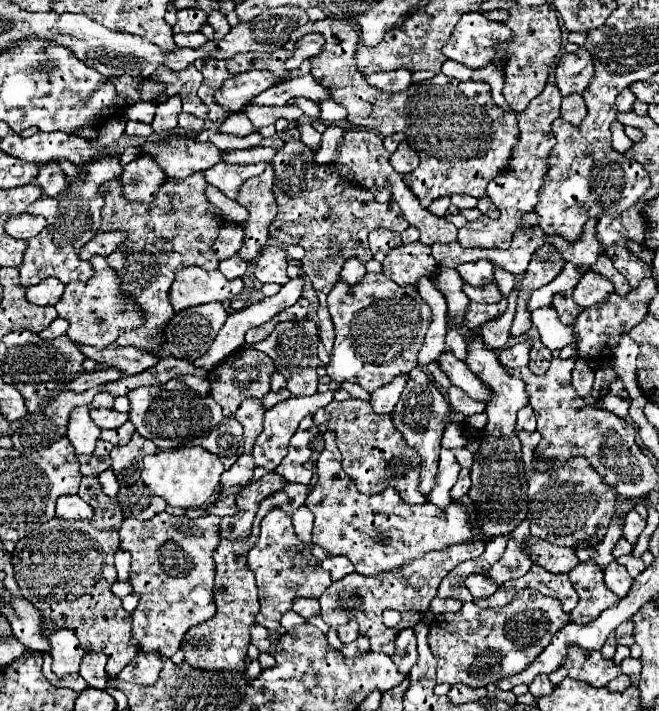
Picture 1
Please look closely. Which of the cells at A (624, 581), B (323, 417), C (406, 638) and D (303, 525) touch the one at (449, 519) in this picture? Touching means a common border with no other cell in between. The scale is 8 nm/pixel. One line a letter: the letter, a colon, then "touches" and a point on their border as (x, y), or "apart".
A: apart
B: touches (357, 485)
C: apart
D: touches (313, 520)

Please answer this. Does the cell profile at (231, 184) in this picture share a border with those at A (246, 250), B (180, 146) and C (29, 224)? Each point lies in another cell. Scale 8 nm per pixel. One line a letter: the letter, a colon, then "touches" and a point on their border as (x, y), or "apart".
A: touches (250, 178)
B: touches (210, 166)
C: apart

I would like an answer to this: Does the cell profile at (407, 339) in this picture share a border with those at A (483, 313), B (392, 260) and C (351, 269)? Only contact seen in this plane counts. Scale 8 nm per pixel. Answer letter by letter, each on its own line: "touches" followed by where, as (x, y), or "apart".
A: apart
B: touches (395, 281)
C: touches (354, 282)

